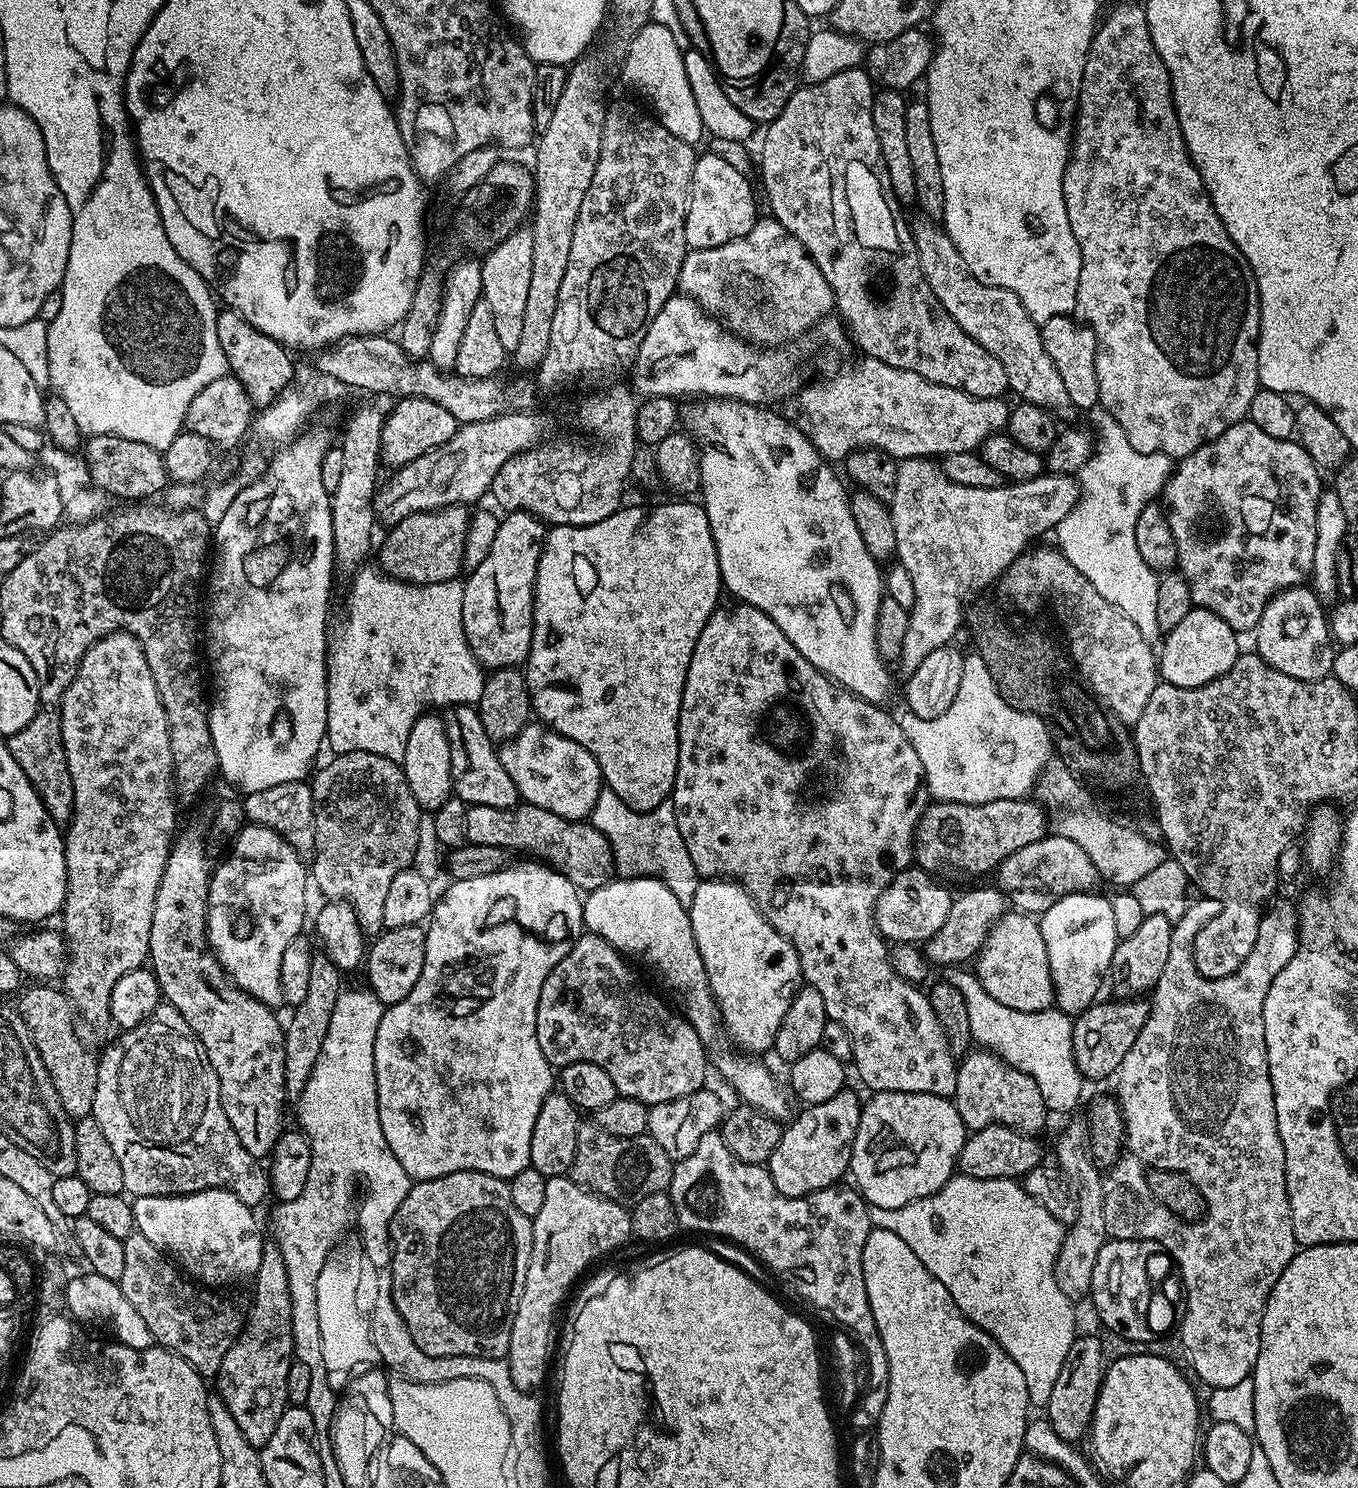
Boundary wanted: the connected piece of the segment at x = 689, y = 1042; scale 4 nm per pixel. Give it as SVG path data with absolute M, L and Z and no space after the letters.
M585 931L576 939L570 954L550 970L538 998L538 1046L542 1046L542 1054L556 1070L574 1062L594 1062L610 1074L619 1095L649 1106L694 1094L705 1087L708 1068L710 1072L710 1056L704 1053L706 1042L698 1038L698 1030L679 1011L668 1009L650 989L636 984L627 963L631 964L598 934Z

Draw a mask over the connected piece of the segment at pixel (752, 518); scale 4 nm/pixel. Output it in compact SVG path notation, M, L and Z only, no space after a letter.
M714 400L707 402L692 402L688 409L683 409L682 424L689 436L696 442L700 451L700 491L704 496L702 507L706 518L710 522L710 530L714 538L714 546L718 554L720 579L723 587L733 592L735 599L742 604L749 604L762 614L766 614L790 638L794 650L810 662L823 676L829 676L841 688L854 693L871 704L887 705L887 700L892 696L892 676L888 673L889 665L881 658L876 645L876 619L882 599L882 568L881 565L866 550L866 542L862 542L862 534L858 534L858 526L854 526L854 514L850 514L848 501L849 489L844 489L845 481L836 477L836 472L831 463L821 456L820 451L808 441L808 436L792 421L776 412L771 412L771 407L759 404L747 404L741 400Z

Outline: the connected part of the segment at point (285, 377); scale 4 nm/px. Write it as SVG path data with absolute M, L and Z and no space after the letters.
M220 310L216 313L216 322L218 342L222 346L222 354L226 354L228 359L228 372L236 376L242 386L246 386L246 392L257 409L264 410L268 405L275 404L293 383L292 375L296 372L292 365L293 353L274 338L262 334L262 330L254 330L254 326L250 326L242 314Z

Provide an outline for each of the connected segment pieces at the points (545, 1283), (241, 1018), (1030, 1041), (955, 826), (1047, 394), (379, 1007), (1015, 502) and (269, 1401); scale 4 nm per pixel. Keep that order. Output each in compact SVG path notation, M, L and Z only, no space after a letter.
M549 1176L546 1182L546 1195L542 1210L538 1210L536 1216L531 1217L532 1222L532 1249L530 1250L530 1262L526 1266L526 1282L522 1286L522 1298L518 1298L518 1311L514 1314L514 1326L510 1326L510 1346L506 1357L508 1369L510 1370L510 1378L514 1378L514 1386L518 1386L518 1390L523 1392L535 1393L536 1387L543 1382L548 1376L548 1363L552 1360L552 1327L556 1324L556 1311L560 1308L560 1303L564 1300L564 1295L572 1288L572 1283L595 1262L599 1256L604 1256L607 1252L612 1252L615 1248L623 1246L627 1240L633 1239L632 1235L632 1217L629 1209L623 1204L607 1200L604 1196L598 1195L596 1192L589 1192L587 1188L583 1188L581 1184L577 1184L575 1180L568 1176Z
M188 828L179 833L175 837L172 853L168 855L166 862L166 870L162 874L162 882L158 886L158 894L154 902L154 922L150 926L150 950L148 951L148 960L156 981L160 983L160 990L163 999L167 1003L174 1006L174 1010L178 1010L178 1014L182 1014L182 1018L186 1018L186 1022L190 1022L190 1030L194 1030L194 1034L198 1034L198 1038L202 1042L202 1046L206 1046L206 1054L210 1058L210 1066L214 1066L214 1070L218 1074L218 1086L220 1087L220 1097L222 1098L222 1110L226 1110L226 1118L230 1118L230 1126L234 1126L234 1134L238 1134L238 1142L242 1142L242 1146L246 1146L246 1150L250 1150L250 1154L257 1158L264 1158L271 1153L272 1148L278 1142L281 1132L285 1131L284 1124L284 1104L286 1105L286 1050L284 1049L284 1030L285 1025L282 1020L276 1017L277 1013L269 1008L267 1004L258 1002L258 998L254 998L250 994L242 991L237 984L228 977L228 973L218 962L218 958L213 954L212 947L208 944L208 887L212 882L212 873L214 871L213 861L208 861L208 848L204 845L204 836L196 828Z
M964 966L949 967L946 979L962 998L966 998L966 1015L970 1018L973 1041L981 1049L996 1053L1010 1066L1034 1078L1049 1113L1068 1112L1079 1102L1082 1077L1074 1062L1073 1017L1055 1006L1037 1012L1010 1010L1010 1006L1002 1006L1002 1002L994 1002L994 998L982 990L982 982L978 982L975 971Z
M1035 799L995 800L985 804L963 804L962 802L929 803L920 816L916 827L916 846L914 860L926 872L935 873L939 864L948 868L965 868L972 876L980 876L983 872L991 873L1000 867L1000 863L1010 854L1022 850L1022 846L1030 846L1030 842L1038 842L1049 835L1050 818L1043 807Z
M913 219L910 224L918 250L918 262L930 290L934 290L938 302L942 302L946 314L950 314L950 318L954 318L954 322L958 322L958 326L962 326L962 330L978 342L978 346L994 354L994 358L1006 366L1008 387L1020 395L1017 397L1023 403L1037 404L1047 408L1061 421L1071 421L1068 419L1077 415L1078 410L1070 402L1070 394L1066 394L1066 386L1054 362L1050 362L1046 346L1042 346L1040 325L1033 322L1030 314L1026 314L1026 306L1022 306L1018 294L978 282L978 278L970 274L966 262L962 262L962 254L958 254L943 227L935 220L919 219Z
M363 990L364 992L348 992L341 991L338 1002L334 1002L334 1014L330 1018L330 1030L326 1030L326 1042L322 1042L322 1054L318 1054L318 1062L314 1064L314 1070L310 1074L310 1078L298 1101L300 1107L300 1124L305 1136L311 1146L311 1162L310 1176L320 1176L322 1170L340 1170L340 1168L360 1168L362 1172L367 1172L367 1176L378 1176L378 1180L384 1176L386 1180L386 1190L392 1188L388 1186L388 1180L392 1184L394 1180L394 1202L406 1198L406 1194L411 1190L414 1183L411 1176L406 1174L406 1170L402 1170L402 1162L398 1162L398 1158L394 1158L394 1150L390 1150L390 1146L386 1146L386 1137L382 1134L382 1122L378 1122L378 1086L374 1078L374 1034L378 1034L378 1022L382 1022L382 1014L386 1005L384 1005L371 990Z
M932 458L901 460L896 469L898 482L894 498L890 501L896 539L895 559L906 566L914 582L914 606L908 614L898 667L904 671L905 677L910 677L930 650L947 648L955 641L952 639L965 623L965 609L969 601L979 597L983 588L995 585L1004 571L1036 542L1031 540L1038 539L1043 532L1051 533L1062 518L1074 510L1080 501L1080 485L1076 476L1045 474L1033 480L1008 482L999 488L962 486L958 482L950 482L943 467Z
M265 1243L262 1262L258 1262L258 1274L251 1288L252 1305L247 1305L246 1319L240 1336L230 1346L230 1350L226 1350L226 1358L222 1358L222 1366L216 1371L214 1392L222 1402L226 1402L226 1410L230 1410L230 1415L234 1422L238 1422L242 1434L246 1434L246 1442L261 1449L266 1442L270 1442L270 1434L274 1434L274 1426L278 1426L278 1418L282 1418L284 1409L289 1407L287 1374L294 1361L295 1350L290 1278L286 1274L286 1262L282 1262L279 1243Z

